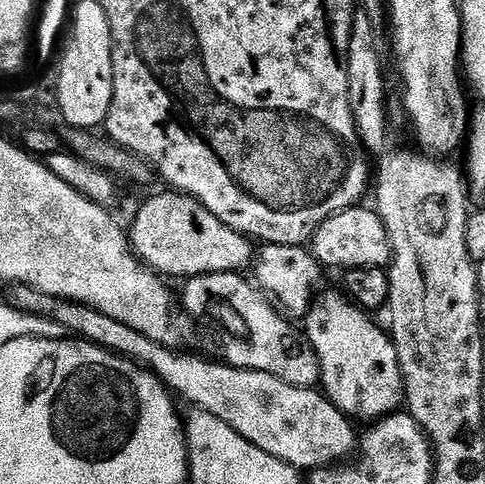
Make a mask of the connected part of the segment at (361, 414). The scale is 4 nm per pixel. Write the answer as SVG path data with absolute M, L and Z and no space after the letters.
M321 292L315 298L304 318L304 337L318 357L322 368L320 389L327 400L355 422L373 423L395 412L404 401L396 347L389 332L381 330L365 310L339 293Z

